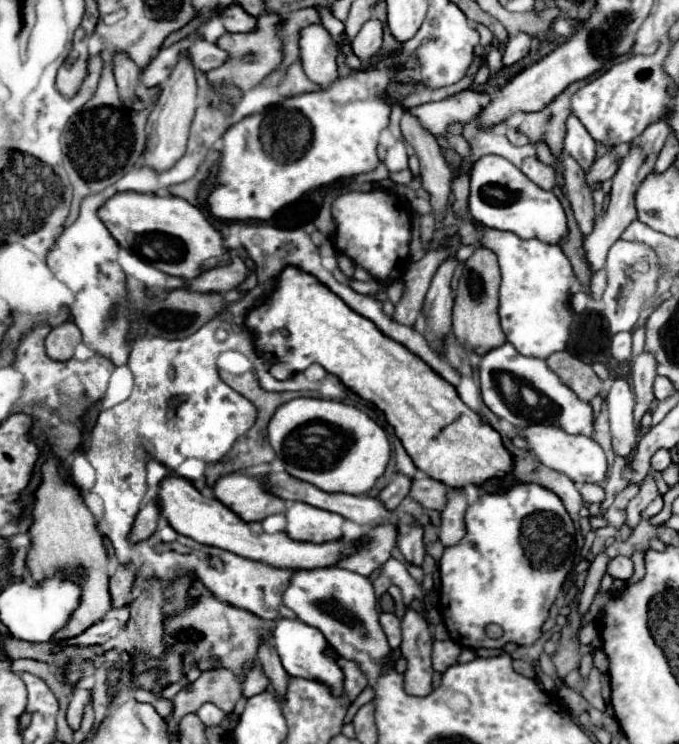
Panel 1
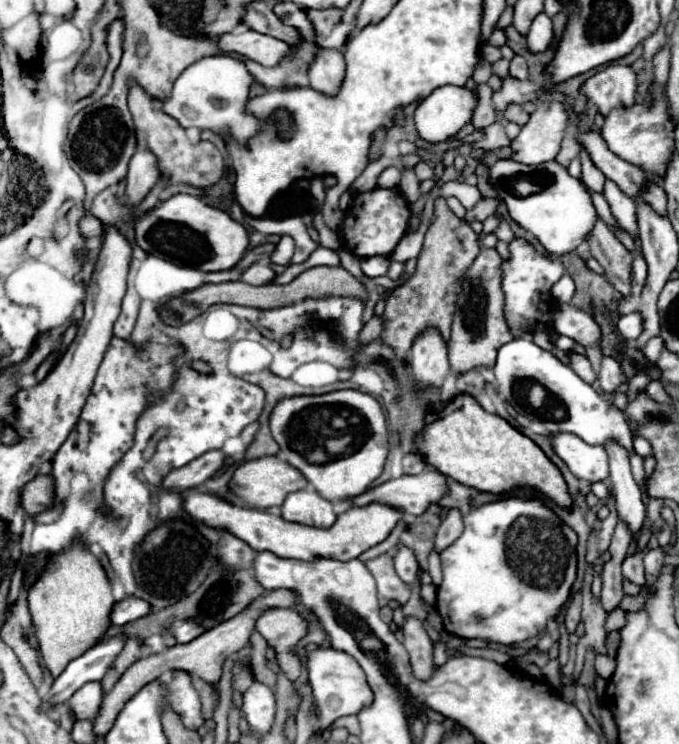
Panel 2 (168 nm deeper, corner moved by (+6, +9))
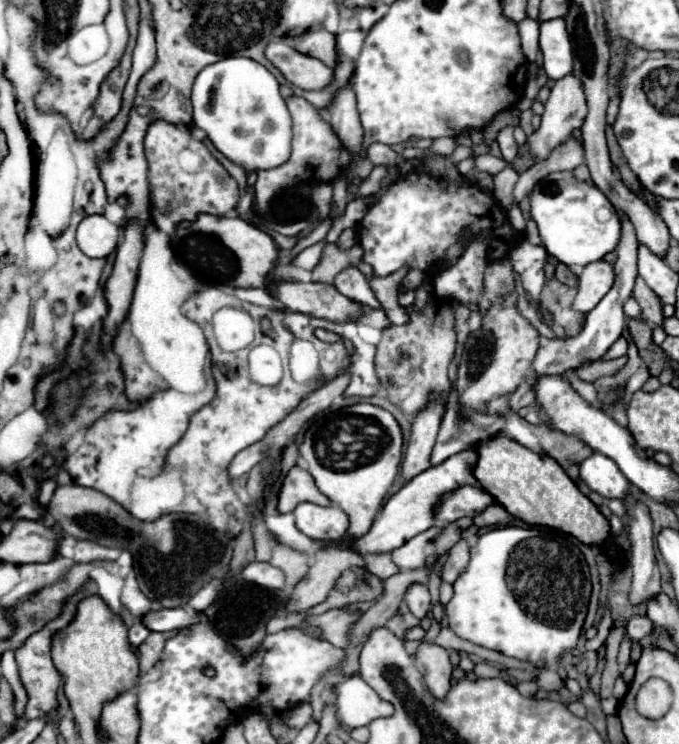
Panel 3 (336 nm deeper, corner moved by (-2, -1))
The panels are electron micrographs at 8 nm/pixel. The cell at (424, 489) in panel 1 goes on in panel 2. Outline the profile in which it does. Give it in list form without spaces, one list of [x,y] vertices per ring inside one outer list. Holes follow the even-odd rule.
[[[448,480],[448,494],[438,500],[442,508],[462,508],[470,500],[470,490],[454,480]]]

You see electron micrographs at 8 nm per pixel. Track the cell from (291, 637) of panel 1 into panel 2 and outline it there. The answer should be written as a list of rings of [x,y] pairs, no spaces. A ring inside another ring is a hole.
[[[306,644],[304,652],[312,692],[316,704],[320,706],[320,728],[328,728],[334,720],[342,716],[358,714],[366,704],[370,704],[374,694],[370,692],[370,688],[366,688],[366,676],[350,654],[336,648],[324,648],[320,644]]]

